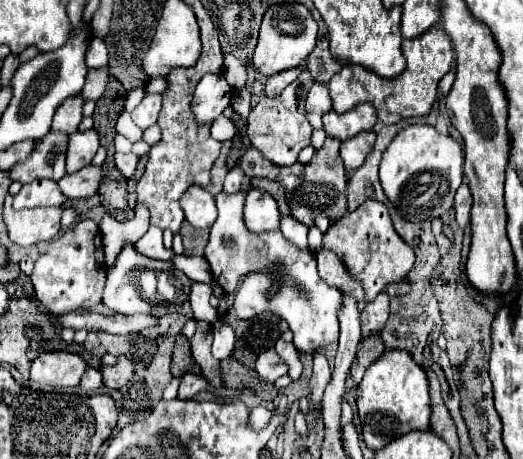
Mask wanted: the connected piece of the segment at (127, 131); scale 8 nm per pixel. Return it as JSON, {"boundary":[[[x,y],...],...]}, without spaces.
{"boundary":[[[121,113],[121,115],[117,117],[115,129],[117,129],[117,133],[121,133],[123,137],[127,137],[131,143],[139,141],[139,139],[141,139],[141,133],[143,133],[143,131],[131,121],[131,117],[129,117],[127,113]]]}

